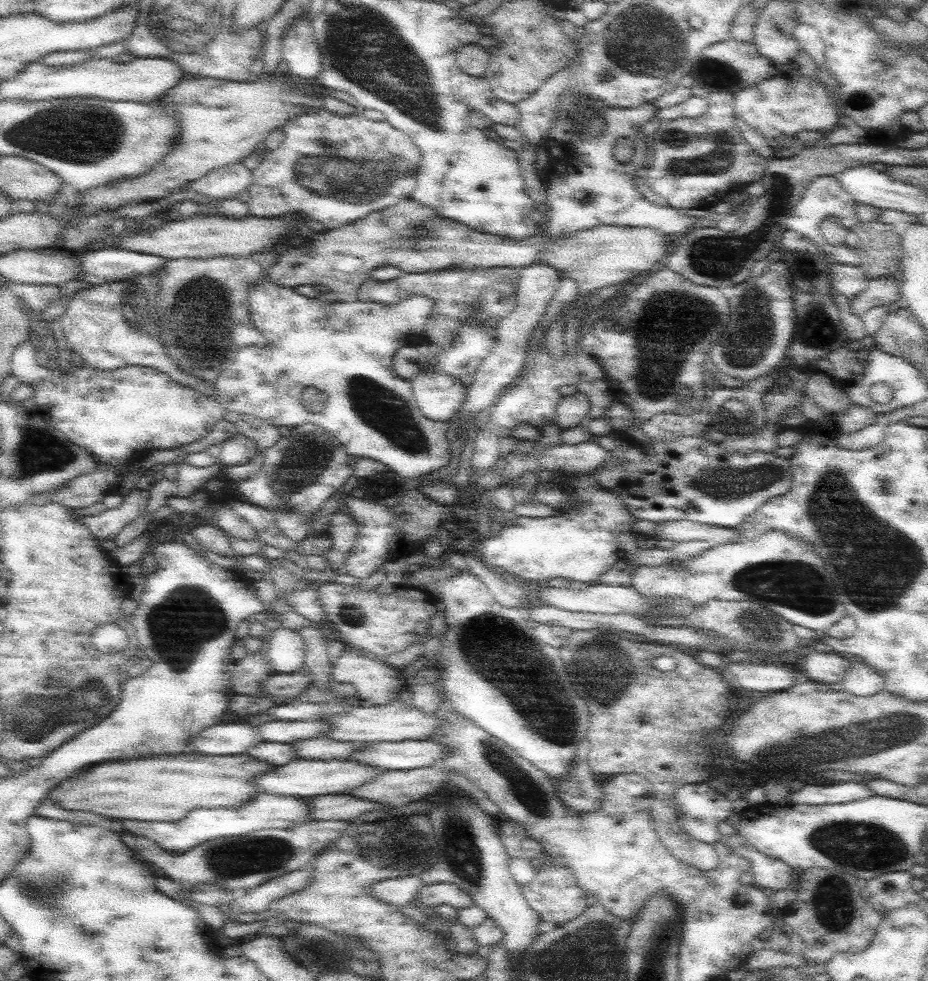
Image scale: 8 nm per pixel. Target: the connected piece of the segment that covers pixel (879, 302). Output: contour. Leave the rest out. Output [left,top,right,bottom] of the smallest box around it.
[851,277,902,316]

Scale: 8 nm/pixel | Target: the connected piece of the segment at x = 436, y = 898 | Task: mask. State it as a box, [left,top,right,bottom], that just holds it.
[414,883,473,910]

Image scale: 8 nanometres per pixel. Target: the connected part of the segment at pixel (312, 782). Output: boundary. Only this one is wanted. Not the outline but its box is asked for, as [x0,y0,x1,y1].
[252,758,380,799]

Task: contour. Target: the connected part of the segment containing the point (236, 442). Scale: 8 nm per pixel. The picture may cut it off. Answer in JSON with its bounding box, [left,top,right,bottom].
[218,432,258,469]

